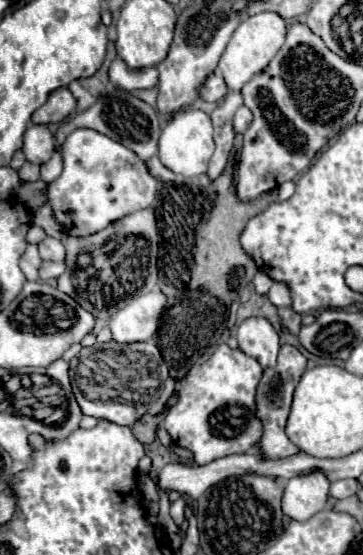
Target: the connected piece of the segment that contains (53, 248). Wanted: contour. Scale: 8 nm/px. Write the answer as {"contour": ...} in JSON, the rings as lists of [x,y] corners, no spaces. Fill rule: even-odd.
{"contour":[[[47,236],[41,244],[39,244],[39,256],[43,260],[53,260],[53,262],[63,262],[65,260],[65,248],[59,240]]]}

